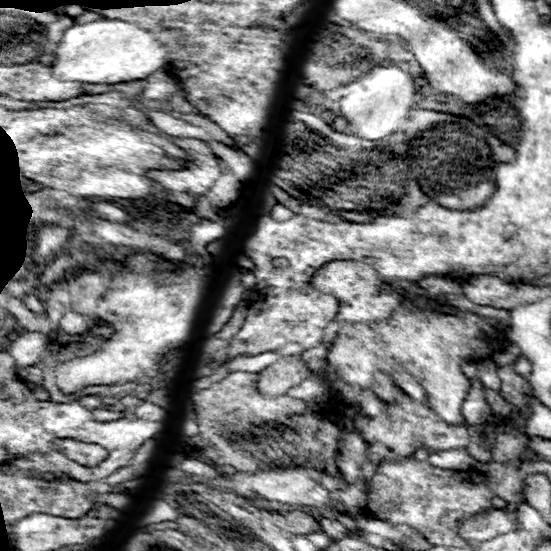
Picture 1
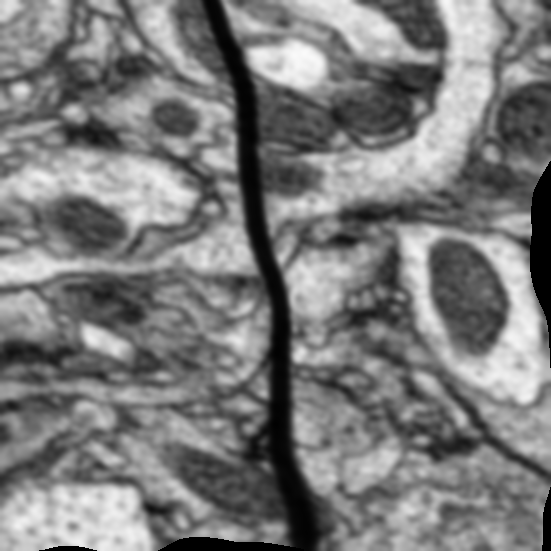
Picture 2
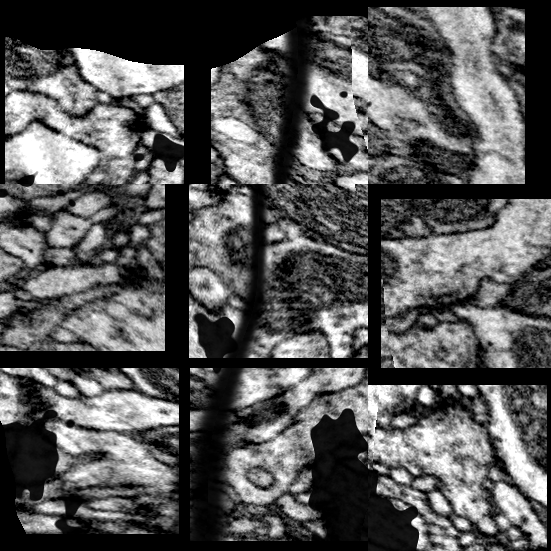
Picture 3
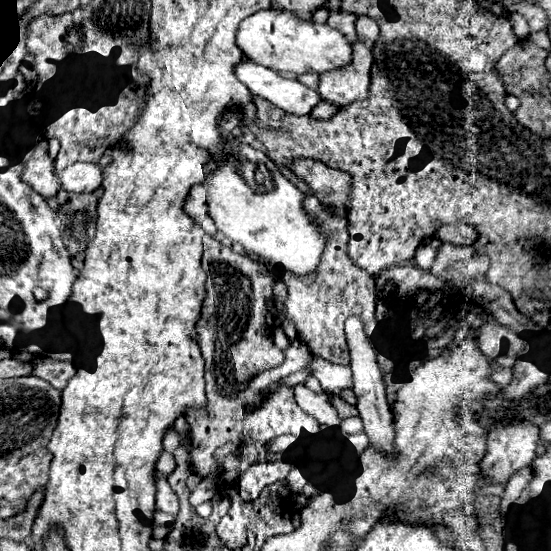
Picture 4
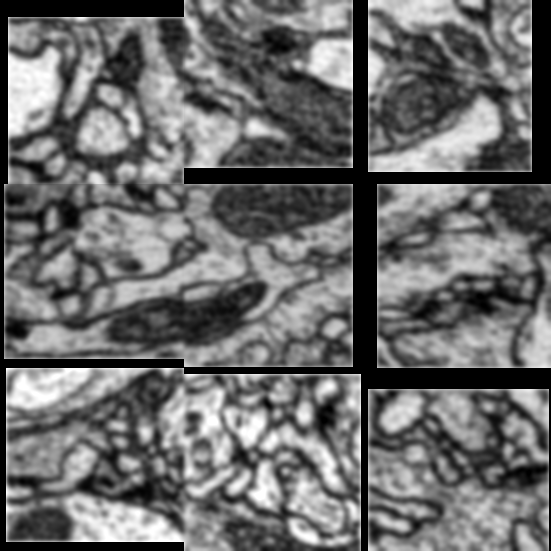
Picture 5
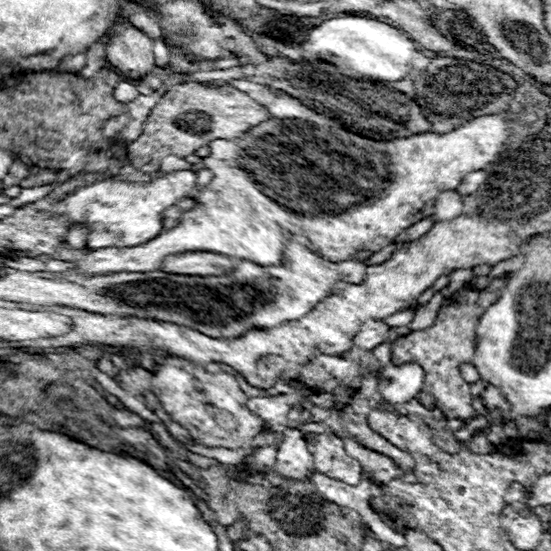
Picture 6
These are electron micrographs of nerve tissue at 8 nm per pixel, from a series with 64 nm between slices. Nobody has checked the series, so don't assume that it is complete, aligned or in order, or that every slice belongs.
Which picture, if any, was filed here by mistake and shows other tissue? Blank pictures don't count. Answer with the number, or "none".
4

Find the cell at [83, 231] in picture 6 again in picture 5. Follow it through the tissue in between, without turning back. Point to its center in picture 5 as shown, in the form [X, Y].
[90, 277]

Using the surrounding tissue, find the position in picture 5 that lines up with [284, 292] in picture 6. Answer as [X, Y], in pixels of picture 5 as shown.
[256, 292]

